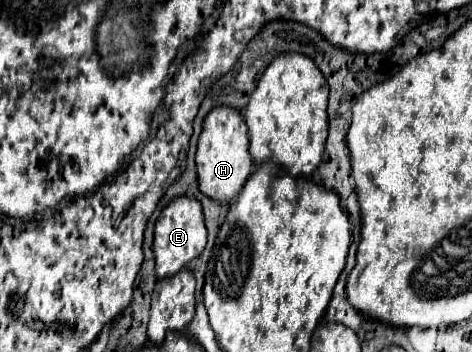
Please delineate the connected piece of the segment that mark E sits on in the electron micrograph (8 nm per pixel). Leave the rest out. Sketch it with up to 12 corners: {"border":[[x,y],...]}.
{"border":[[179,196],[155,224],[157,278],[207,244],[201,204]]}

